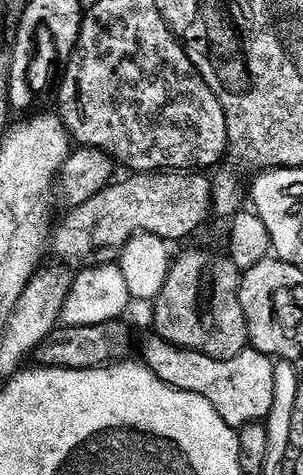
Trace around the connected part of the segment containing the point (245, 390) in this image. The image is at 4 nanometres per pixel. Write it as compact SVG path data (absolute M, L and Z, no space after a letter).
M152 336L143 342L141 362L165 385L175 390L193 392L209 400L221 420L225 420L225 424L232 428L242 428L268 416L277 366L268 355L257 349L248 348L239 354L216 356L202 354L200 350L186 350L184 346L174 346L163 338Z

